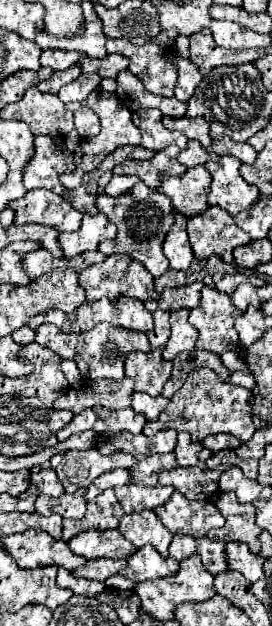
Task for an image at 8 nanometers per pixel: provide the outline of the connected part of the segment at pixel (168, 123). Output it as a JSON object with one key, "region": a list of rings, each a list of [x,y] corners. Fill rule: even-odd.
{"region":[[[163,116],[163,126],[167,130],[183,132],[189,140],[199,140],[203,148],[207,148],[211,144],[209,124],[203,116],[197,116],[197,118],[169,118],[169,116]]]}

